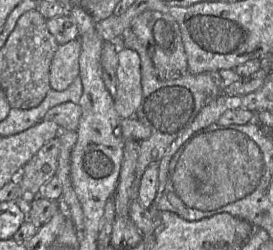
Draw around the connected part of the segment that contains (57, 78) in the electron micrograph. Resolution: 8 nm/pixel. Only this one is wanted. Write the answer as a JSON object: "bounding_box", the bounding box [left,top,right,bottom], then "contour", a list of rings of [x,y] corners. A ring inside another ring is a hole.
{"bounding_box":[50,38,81,91],"contour":[[[76,38],[59,45],[50,66],[50,87],[63,91],[79,76],[79,55],[81,42]]]}

